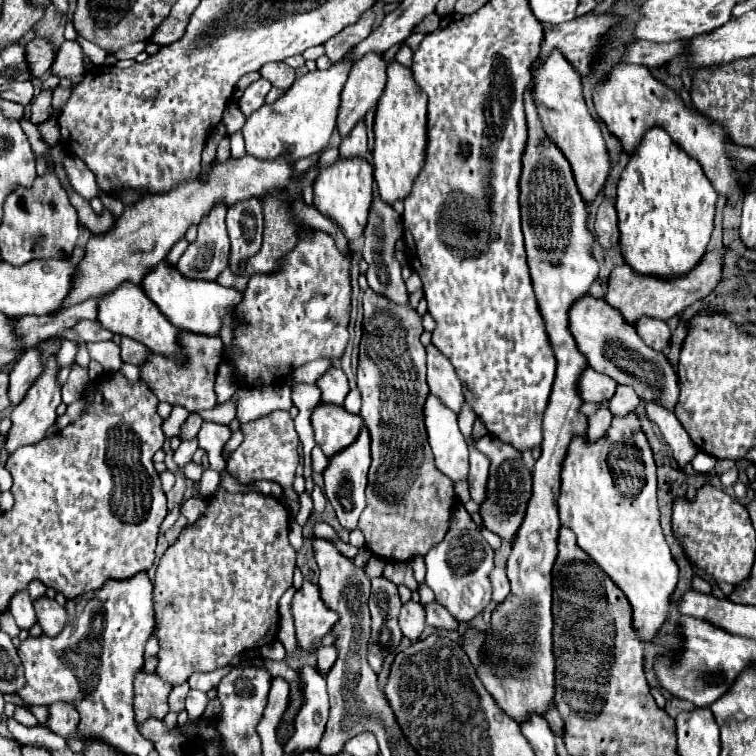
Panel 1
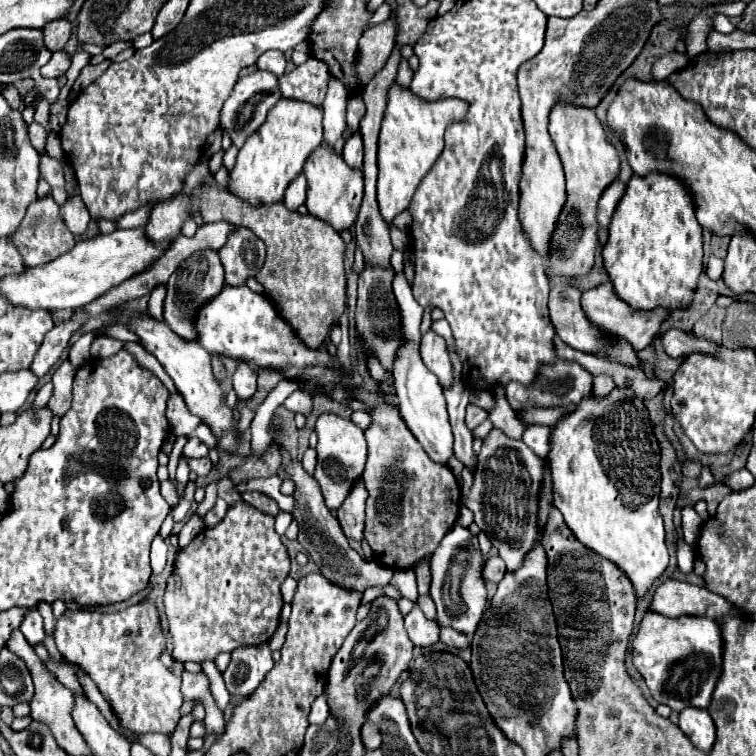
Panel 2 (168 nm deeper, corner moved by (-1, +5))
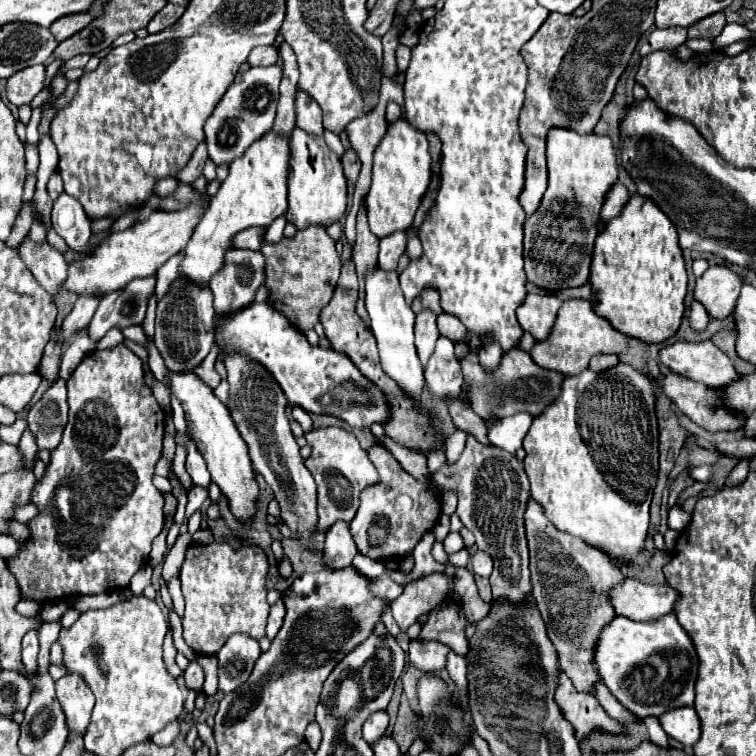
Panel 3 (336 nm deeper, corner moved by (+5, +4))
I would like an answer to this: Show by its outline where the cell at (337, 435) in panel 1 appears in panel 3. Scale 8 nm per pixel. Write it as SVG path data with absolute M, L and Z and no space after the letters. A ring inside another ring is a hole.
M316 428L304 434L304 438L312 446L306 468L312 472L318 486L318 530L328 530L336 520L350 522L358 510L358 494L378 480L376 468L368 460L366 450L360 448L358 438L344 428Z

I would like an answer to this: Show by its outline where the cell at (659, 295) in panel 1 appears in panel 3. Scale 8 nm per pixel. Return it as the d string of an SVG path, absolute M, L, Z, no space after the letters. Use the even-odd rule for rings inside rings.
M570 298L560 306L556 324L554 324L548 340L538 342L530 350L530 356L542 368L558 370L566 376L574 376L574 374L580 374L582 370L588 370L592 356L596 356L596 354L620 354L628 348L630 340L632 340L630 336L614 330L614 326L610 326L610 322L606 322L606 318L602 318L596 312L592 300Z

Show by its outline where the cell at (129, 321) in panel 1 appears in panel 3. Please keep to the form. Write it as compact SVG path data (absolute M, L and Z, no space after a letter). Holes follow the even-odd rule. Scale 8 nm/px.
M192 370L184 374L168 372L168 380L170 380L170 392L180 400L186 412L188 430L208 464L212 480L228 496L234 516L240 520L248 520L256 508L258 484L254 480L254 470L252 470L252 462L246 450L246 442L238 434L238 428L234 426L228 408L218 400L214 390L202 378L198 378Z

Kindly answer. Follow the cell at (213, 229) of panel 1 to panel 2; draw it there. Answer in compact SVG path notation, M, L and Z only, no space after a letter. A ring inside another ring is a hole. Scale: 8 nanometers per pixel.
M194 253L184 261L176 273L172 273L170 283L166 283L166 301L164 301L164 321L166 325L186 341L198 341L198 331L194 327L198 311L202 305L212 301L224 287L224 269L220 265L218 253Z

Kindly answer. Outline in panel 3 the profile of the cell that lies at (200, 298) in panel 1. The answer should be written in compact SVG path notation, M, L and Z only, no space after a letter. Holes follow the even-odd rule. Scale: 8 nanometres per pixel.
M252 302L246 310L238 310L238 314L216 318L214 324L220 356L226 354L226 350L234 350L234 354L246 354L254 358L254 362L262 362L280 384L290 404L302 406L310 414L336 416L352 428L372 426L374 422L386 420L388 404L382 392L362 376L348 356L332 348L314 348L286 316L278 314L278 310L266 302Z

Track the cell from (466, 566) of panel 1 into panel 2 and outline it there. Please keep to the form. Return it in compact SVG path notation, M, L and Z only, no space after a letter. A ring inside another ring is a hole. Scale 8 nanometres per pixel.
M454 525L438 549L430 557L432 565L432 585L430 597L436 603L436 623L438 627L452 627L464 635L472 635L486 609L486 587L482 579L482 553L478 549L478 537L468 529Z

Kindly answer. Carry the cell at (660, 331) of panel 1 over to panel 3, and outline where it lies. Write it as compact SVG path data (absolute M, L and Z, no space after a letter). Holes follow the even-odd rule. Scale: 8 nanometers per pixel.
M680 340L676 344L664 346L660 350L660 362L668 366L674 374L686 376L696 382L704 382L710 388L728 386L740 376L732 360L712 340Z

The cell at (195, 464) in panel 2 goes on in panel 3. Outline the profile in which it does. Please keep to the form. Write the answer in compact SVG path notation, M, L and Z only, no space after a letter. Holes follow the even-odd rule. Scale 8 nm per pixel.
M195 485L188 491L188 503L185 512L186 518L189 518L194 512L200 509L203 502L208 498L208 493L208 489Z

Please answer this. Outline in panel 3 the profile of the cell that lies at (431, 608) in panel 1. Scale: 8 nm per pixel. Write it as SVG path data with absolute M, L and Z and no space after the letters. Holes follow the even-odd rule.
M450 650L446 668L450 672L450 678L460 688L460 706L468 708L468 698L466 698L466 658L460 656L460 654L454 654L454 650Z

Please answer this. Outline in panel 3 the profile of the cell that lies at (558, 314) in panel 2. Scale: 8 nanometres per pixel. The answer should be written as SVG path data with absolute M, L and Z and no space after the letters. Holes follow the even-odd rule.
M548 292L528 294L516 312L518 322L536 340L548 338L550 330L556 322L556 314L558 314L560 306L562 306L562 300L556 294L548 294Z

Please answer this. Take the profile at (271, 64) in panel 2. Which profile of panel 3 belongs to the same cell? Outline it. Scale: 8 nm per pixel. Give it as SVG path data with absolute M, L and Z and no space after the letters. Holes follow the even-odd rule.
M258 46L248 56L250 66L272 66L276 62L278 62L278 48L276 46Z

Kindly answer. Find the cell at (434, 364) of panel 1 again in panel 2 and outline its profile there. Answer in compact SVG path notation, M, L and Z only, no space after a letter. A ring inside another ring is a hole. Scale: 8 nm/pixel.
M432 329L422 335L422 345L420 345L422 361L424 365L438 377L440 385L450 385L452 383L452 365L450 357L444 345L444 339L436 335Z

